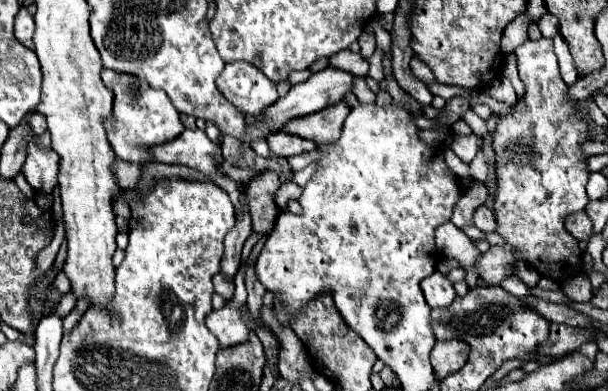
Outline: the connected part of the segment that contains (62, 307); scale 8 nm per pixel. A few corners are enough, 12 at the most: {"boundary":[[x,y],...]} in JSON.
{"boundary":[[66,293],[54,313],[60,317],[74,309],[76,295]]}

